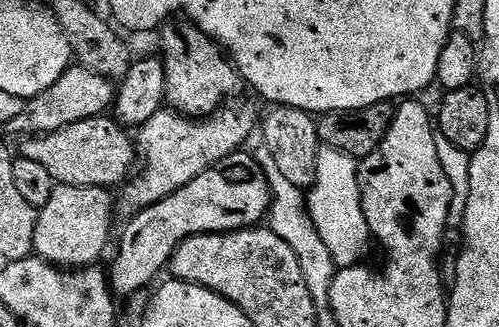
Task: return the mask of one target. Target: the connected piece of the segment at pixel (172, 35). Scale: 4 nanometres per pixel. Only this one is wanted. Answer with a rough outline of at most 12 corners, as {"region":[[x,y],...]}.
{"region":[[188,20],[160,27],[168,109],[200,120],[242,89]]}

